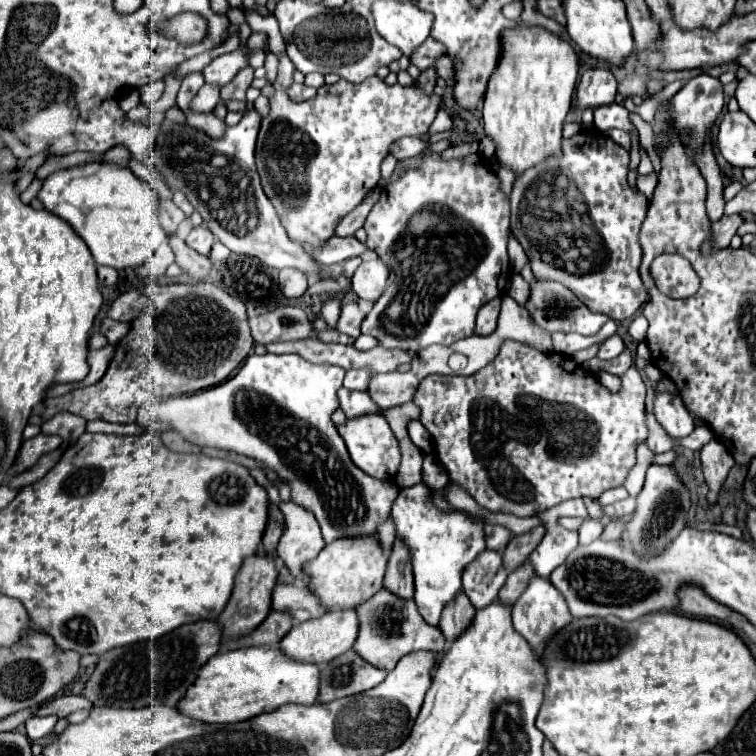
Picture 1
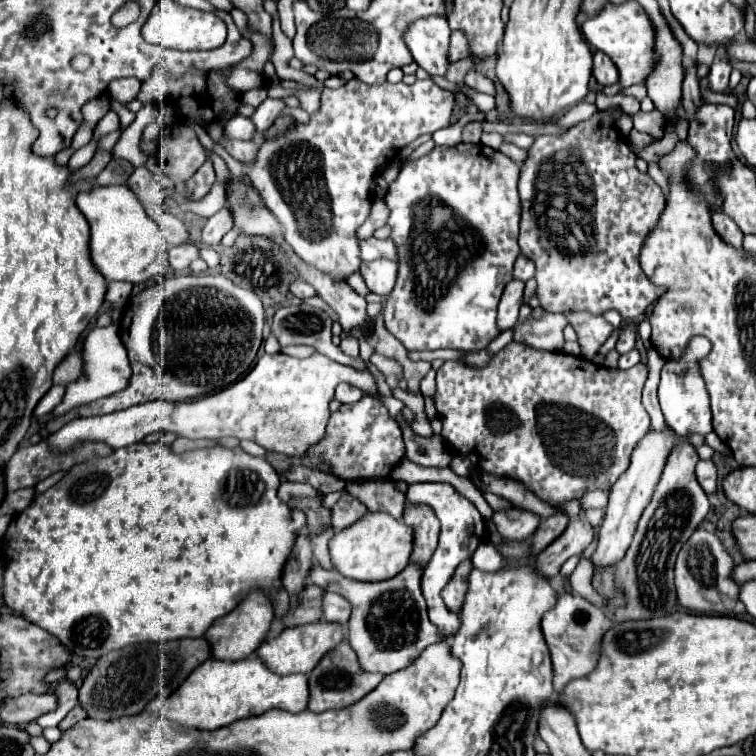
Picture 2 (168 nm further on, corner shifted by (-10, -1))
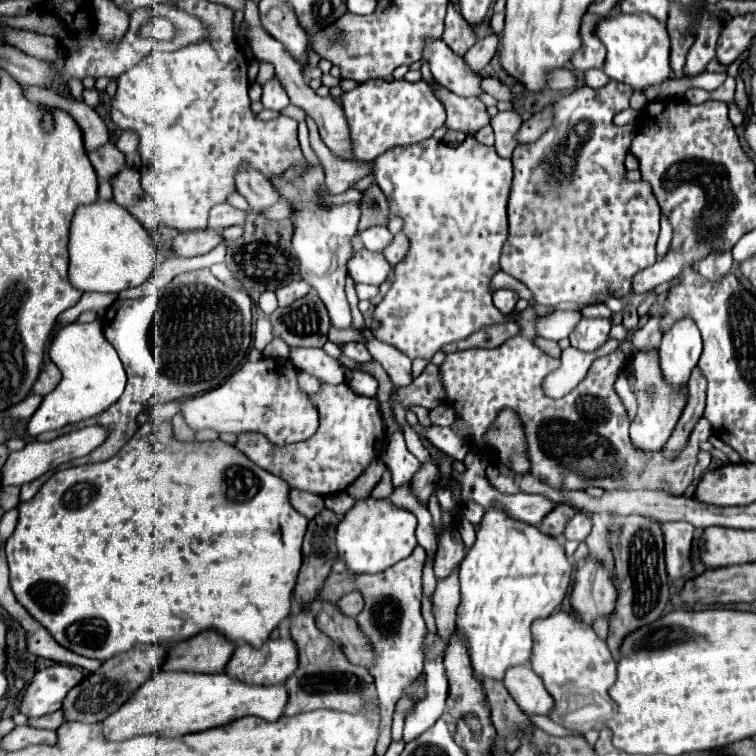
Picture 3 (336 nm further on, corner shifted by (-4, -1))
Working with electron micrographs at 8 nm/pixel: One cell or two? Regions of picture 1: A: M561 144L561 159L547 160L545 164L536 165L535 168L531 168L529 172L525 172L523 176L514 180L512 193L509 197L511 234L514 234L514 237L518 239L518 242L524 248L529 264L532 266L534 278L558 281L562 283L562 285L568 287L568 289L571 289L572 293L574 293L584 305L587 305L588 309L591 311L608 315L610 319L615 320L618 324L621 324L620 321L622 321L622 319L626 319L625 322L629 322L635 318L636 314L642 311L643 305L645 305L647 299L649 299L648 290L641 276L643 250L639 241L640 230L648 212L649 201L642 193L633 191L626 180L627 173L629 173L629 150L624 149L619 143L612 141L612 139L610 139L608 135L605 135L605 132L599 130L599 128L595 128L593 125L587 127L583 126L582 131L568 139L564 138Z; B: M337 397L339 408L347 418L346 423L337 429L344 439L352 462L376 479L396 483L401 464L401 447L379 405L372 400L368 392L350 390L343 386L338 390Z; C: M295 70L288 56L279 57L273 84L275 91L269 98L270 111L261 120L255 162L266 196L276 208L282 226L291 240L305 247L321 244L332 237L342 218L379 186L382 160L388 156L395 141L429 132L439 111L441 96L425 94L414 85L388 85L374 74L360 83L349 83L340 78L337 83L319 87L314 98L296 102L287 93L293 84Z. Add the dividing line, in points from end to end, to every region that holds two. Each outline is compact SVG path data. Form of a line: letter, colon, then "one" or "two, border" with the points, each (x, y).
A: one
B: two, border (381, 413), (364, 416), (347, 420)
C: one

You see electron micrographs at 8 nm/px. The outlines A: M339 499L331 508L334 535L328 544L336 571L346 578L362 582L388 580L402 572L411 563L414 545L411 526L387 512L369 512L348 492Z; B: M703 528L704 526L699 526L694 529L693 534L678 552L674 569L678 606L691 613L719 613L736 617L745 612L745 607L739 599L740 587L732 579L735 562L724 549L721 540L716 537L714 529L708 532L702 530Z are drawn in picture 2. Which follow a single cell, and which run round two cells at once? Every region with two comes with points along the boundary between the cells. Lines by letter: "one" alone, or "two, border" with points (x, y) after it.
A: two, border (368, 512), (351, 524), (341, 529), (334, 529)
B: one

